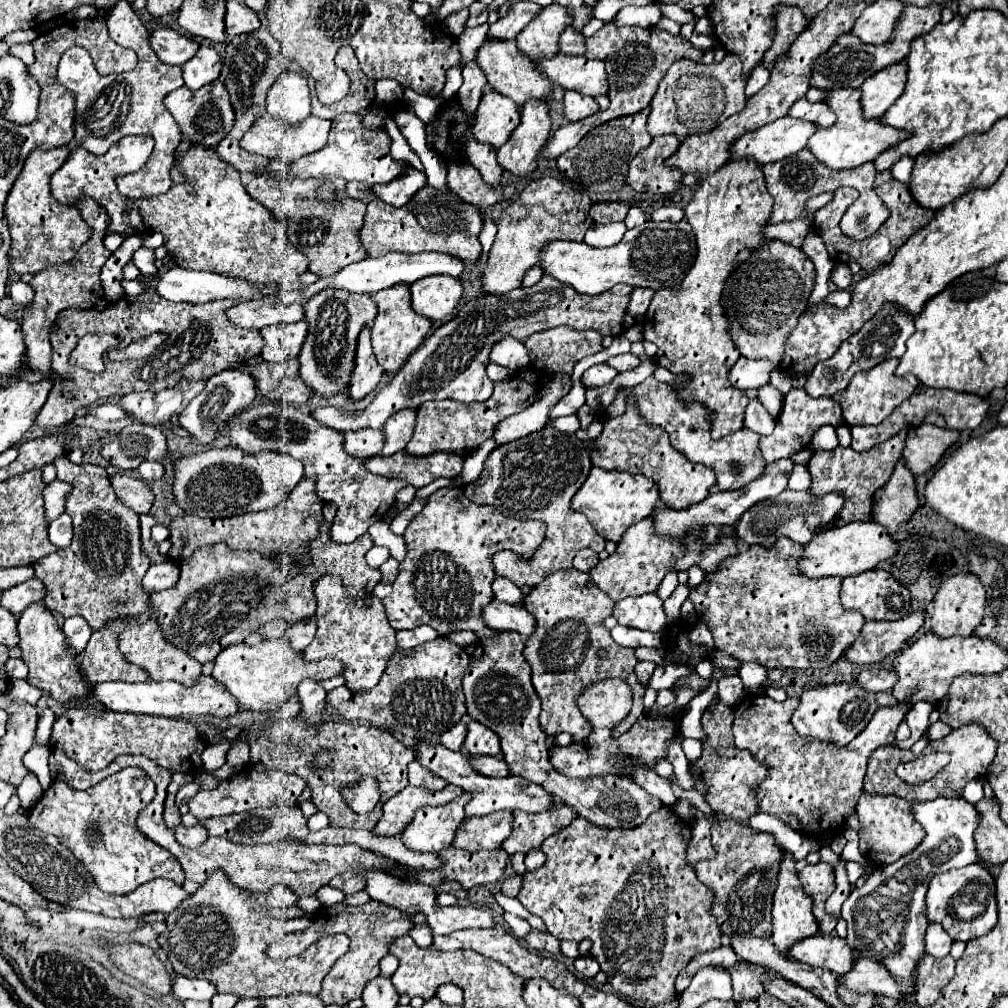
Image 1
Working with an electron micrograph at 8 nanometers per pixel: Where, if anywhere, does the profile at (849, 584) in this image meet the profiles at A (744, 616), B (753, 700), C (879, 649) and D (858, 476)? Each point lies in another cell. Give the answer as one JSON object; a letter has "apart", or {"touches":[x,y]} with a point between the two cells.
{"A":{"touches":[845,607]},"B":"apart","C":{"touches":[889,620]},"D":"apart"}

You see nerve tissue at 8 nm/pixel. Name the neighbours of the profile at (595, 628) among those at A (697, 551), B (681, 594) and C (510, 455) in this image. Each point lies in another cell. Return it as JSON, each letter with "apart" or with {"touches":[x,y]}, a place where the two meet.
{"A":{"touches":[600,589]},"B":"apart","C":{"touches":[552,574]}}

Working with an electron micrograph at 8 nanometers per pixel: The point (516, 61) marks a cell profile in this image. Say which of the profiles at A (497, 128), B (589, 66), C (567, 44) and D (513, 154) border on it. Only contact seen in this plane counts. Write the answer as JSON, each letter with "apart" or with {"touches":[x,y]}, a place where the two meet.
{"A":{"touches":[505,95]},"B":{"touches":[545,75]},"C":"apart","D":{"touches":[533,98]}}

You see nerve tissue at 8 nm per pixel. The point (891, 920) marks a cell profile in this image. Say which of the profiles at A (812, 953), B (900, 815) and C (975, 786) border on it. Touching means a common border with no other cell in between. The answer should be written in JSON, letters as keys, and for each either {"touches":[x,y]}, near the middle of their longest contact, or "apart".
{"A":{"touches":[850,946]},"B":{"touches":[916,846]},"C":{"touches":[968,800]}}

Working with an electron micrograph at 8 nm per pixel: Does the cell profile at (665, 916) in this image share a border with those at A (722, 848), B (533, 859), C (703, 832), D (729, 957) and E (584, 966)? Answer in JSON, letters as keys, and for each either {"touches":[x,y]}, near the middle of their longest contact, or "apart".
{"A":{"touches":[712,902]},"B":{"touches":[542,864]},"C":{"touches":[687,847]},"D":{"touches":[690,962]},"E":{"touches":[596,961]}}

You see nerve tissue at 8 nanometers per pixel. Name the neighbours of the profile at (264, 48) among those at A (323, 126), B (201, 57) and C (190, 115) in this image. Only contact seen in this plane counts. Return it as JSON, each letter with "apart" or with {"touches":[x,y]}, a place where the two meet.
{"A":{"touches":[244,134]},"B":{"touches":[220,70]},"C":{"touches":[232,109]}}

